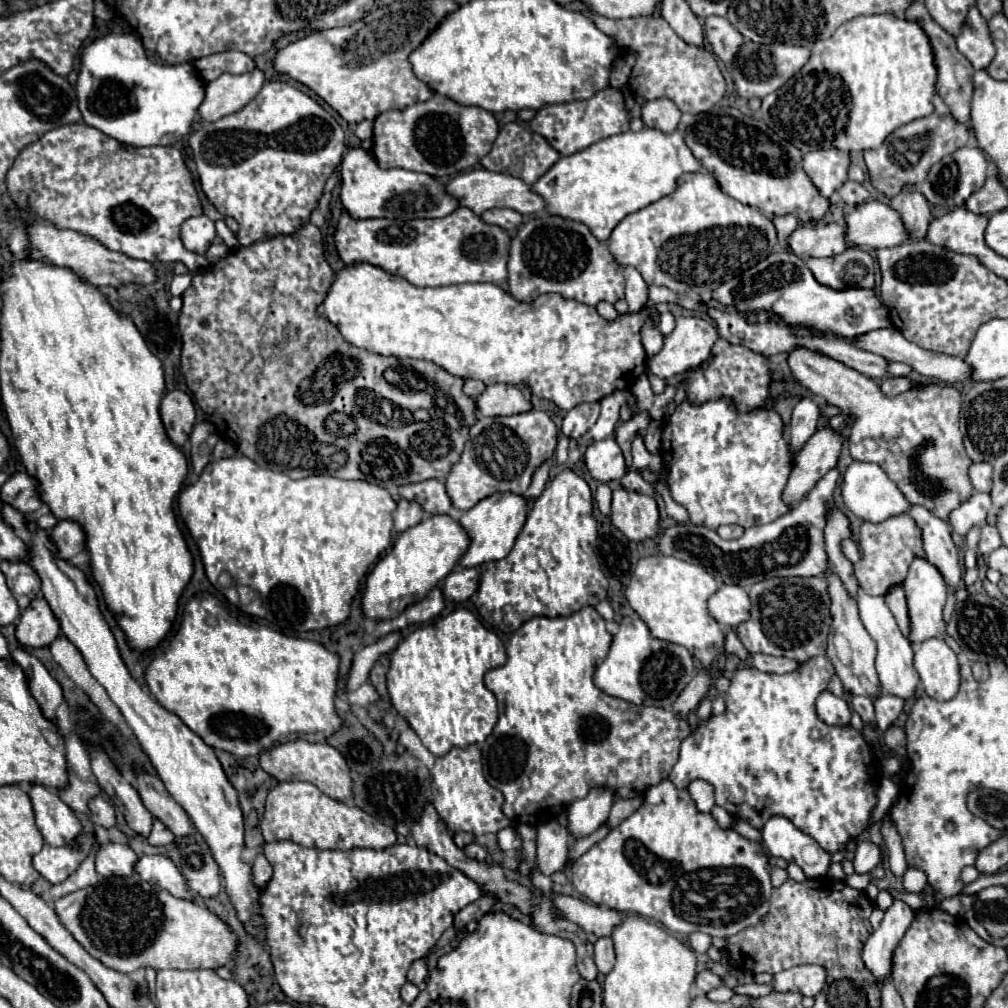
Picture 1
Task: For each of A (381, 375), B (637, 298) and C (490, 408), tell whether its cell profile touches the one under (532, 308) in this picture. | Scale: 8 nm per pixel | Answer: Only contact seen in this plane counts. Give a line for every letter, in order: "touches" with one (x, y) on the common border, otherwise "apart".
A: touches (371, 351)
B: touches (636, 311)
C: touches (505, 383)

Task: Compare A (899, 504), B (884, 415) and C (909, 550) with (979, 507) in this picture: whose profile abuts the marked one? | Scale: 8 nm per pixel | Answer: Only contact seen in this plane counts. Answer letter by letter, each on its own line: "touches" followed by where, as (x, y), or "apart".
A: apart
B: touches (959, 505)
C: apart

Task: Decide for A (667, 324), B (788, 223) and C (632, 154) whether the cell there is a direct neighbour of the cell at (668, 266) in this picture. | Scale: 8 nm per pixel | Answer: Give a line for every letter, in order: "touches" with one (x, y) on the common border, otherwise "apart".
A: apart
B: touches (775, 230)
C: touches (652, 202)

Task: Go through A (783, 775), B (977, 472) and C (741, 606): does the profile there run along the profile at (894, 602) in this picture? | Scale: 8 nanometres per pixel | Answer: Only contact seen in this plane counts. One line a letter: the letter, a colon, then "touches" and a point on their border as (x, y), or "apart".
A: apart
B: apart
C: apart

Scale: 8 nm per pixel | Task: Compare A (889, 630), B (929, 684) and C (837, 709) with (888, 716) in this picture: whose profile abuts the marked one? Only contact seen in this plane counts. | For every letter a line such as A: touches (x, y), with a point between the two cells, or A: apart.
A: touches (894, 695)
B: apart
C: apart

